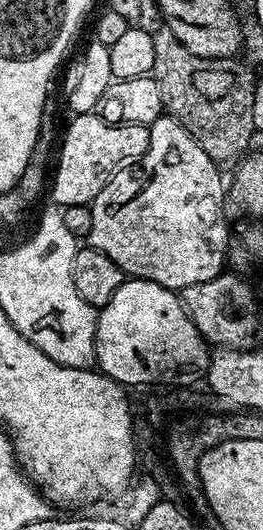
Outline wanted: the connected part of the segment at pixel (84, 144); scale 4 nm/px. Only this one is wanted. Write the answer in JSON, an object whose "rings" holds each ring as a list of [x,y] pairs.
{"rings":[[[95,112],[80,113],[70,118],[71,126],[63,137],[63,146],[59,149],[59,166],[55,169],[55,182],[50,182],[51,197],[56,206],[90,205],[105,187],[105,183],[113,174],[134,162],[140,161],[147,154],[151,142],[151,131],[145,125],[114,125],[105,123]]]}

